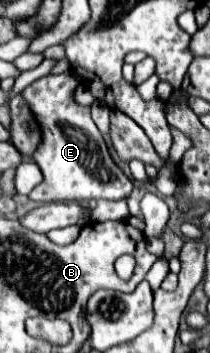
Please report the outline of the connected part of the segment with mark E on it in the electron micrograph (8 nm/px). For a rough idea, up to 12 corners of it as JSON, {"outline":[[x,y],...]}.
{"outline":[[48,74],[22,92],[44,132],[34,162],[40,204],[126,200],[78,76]]}

